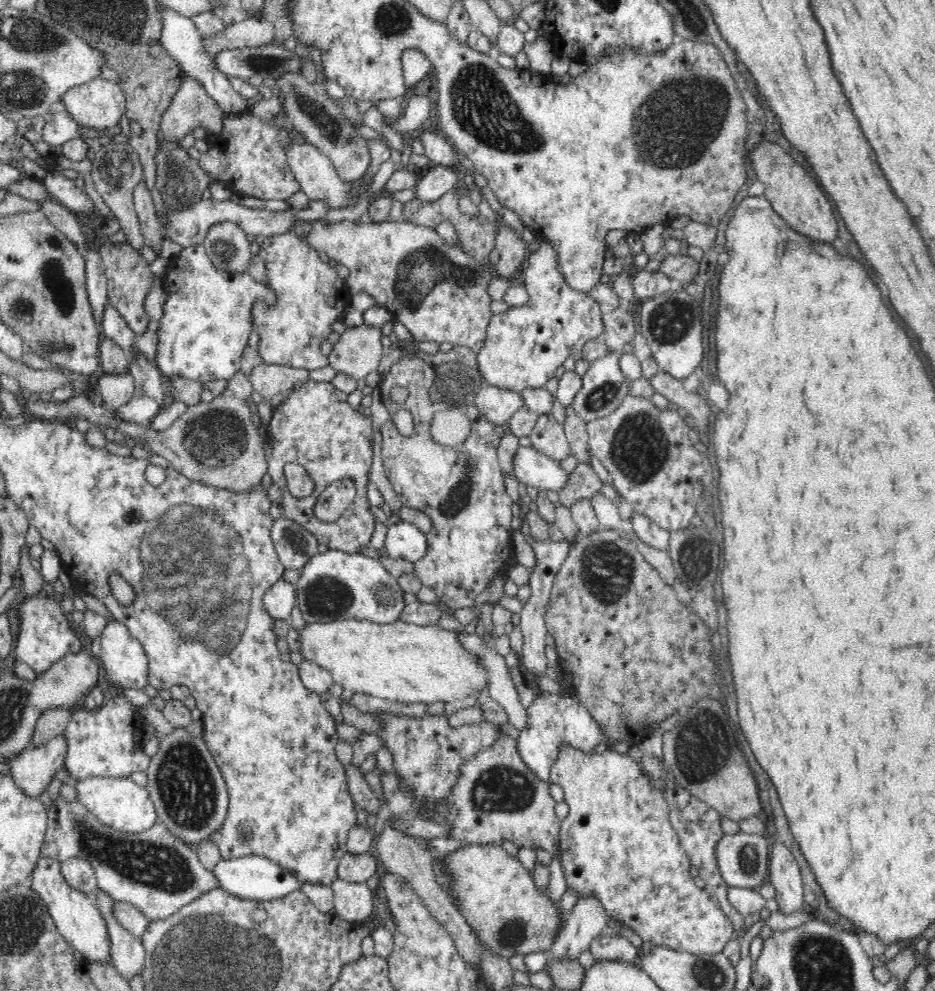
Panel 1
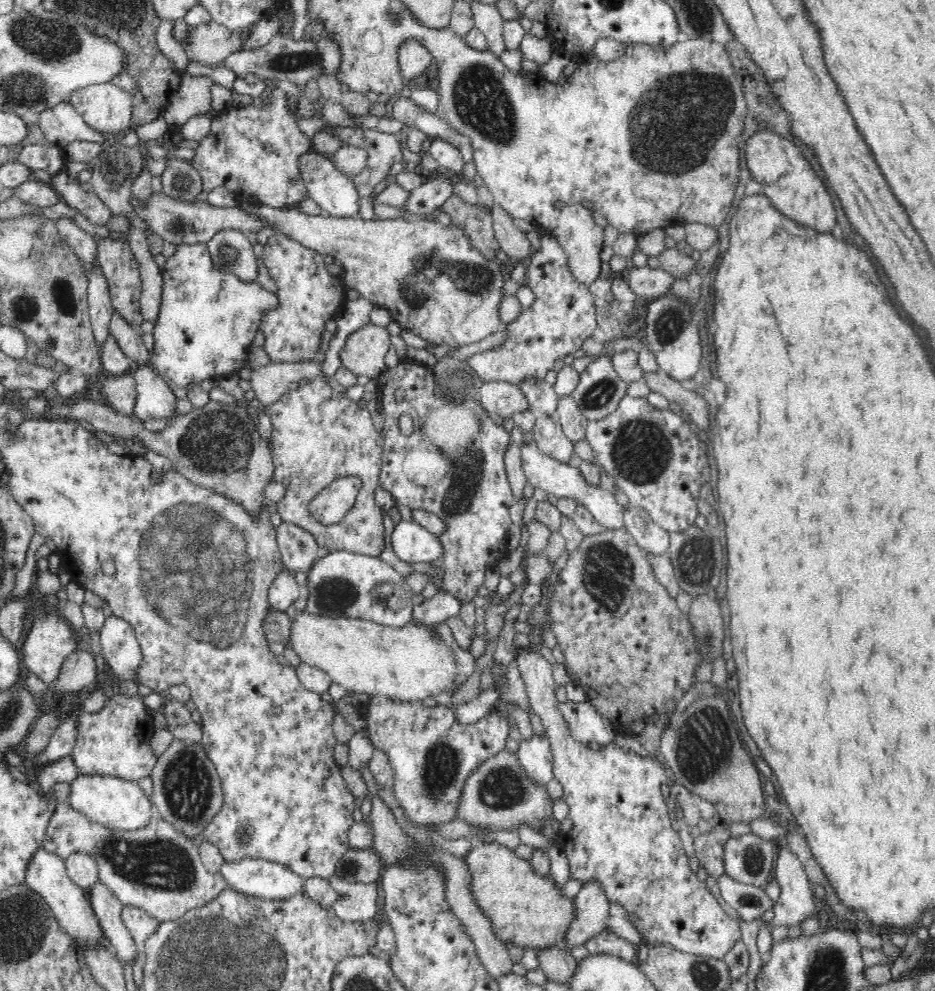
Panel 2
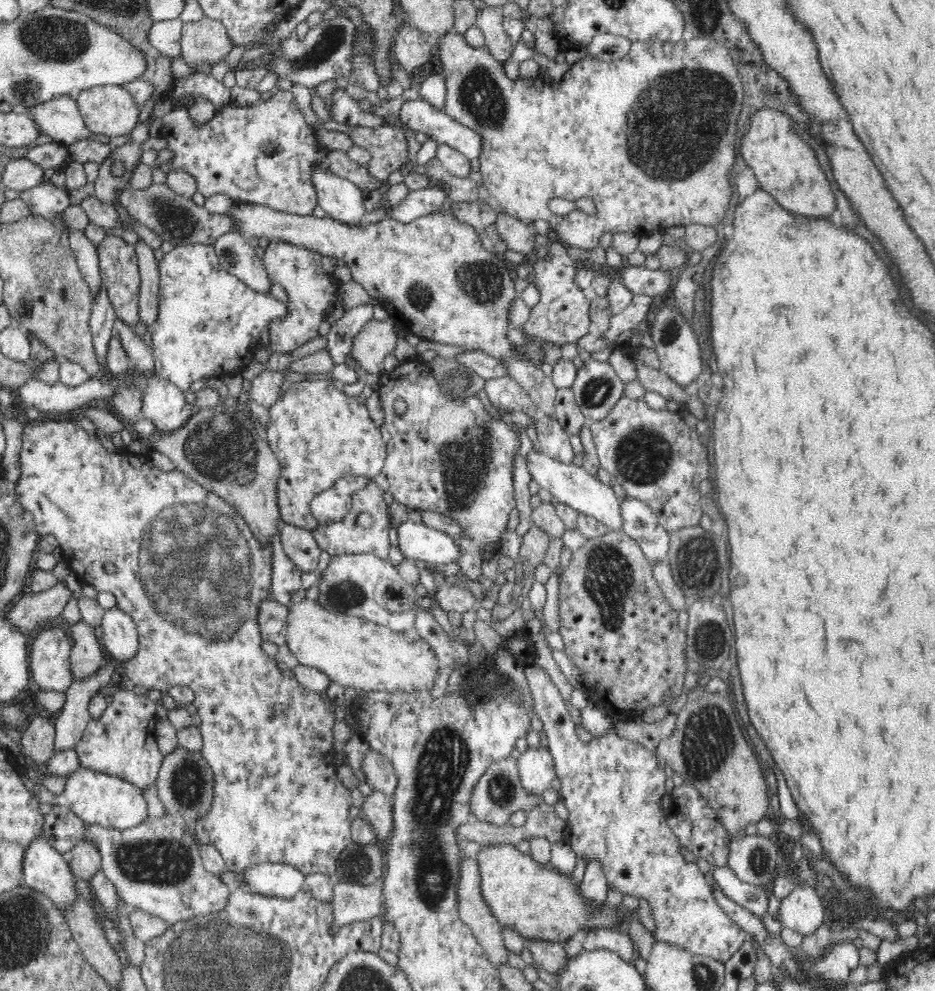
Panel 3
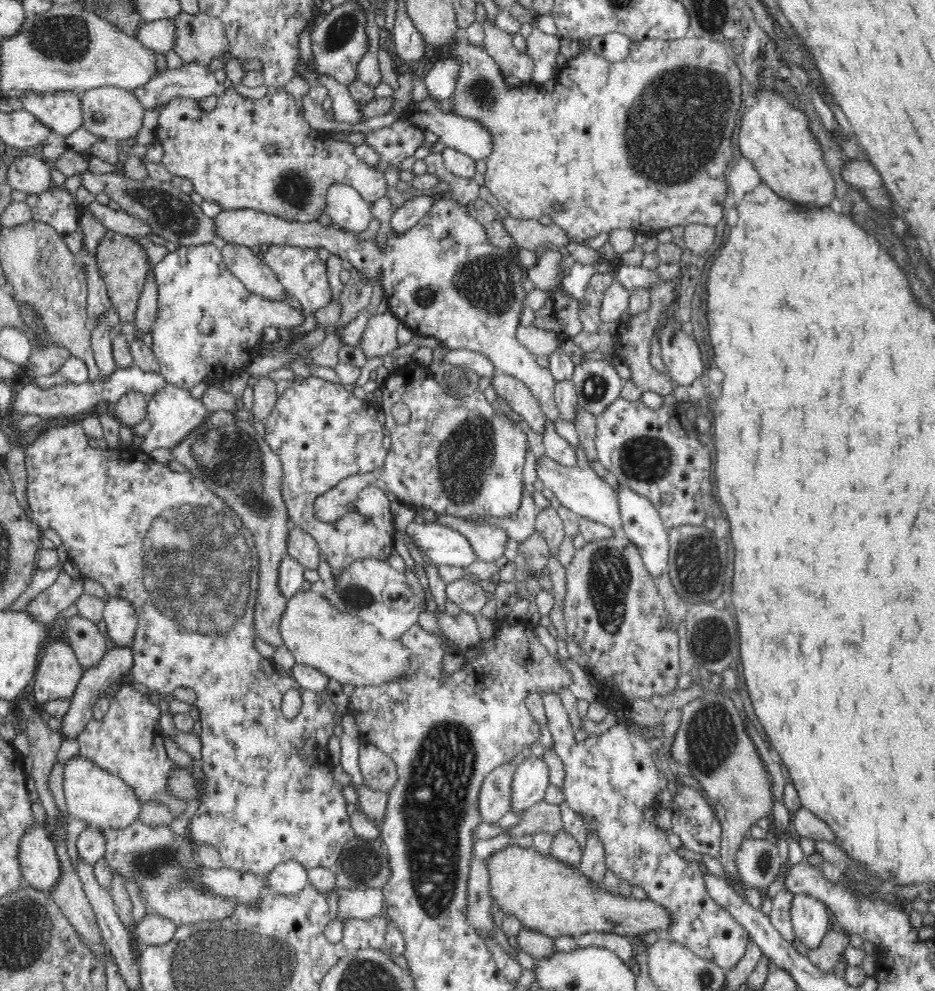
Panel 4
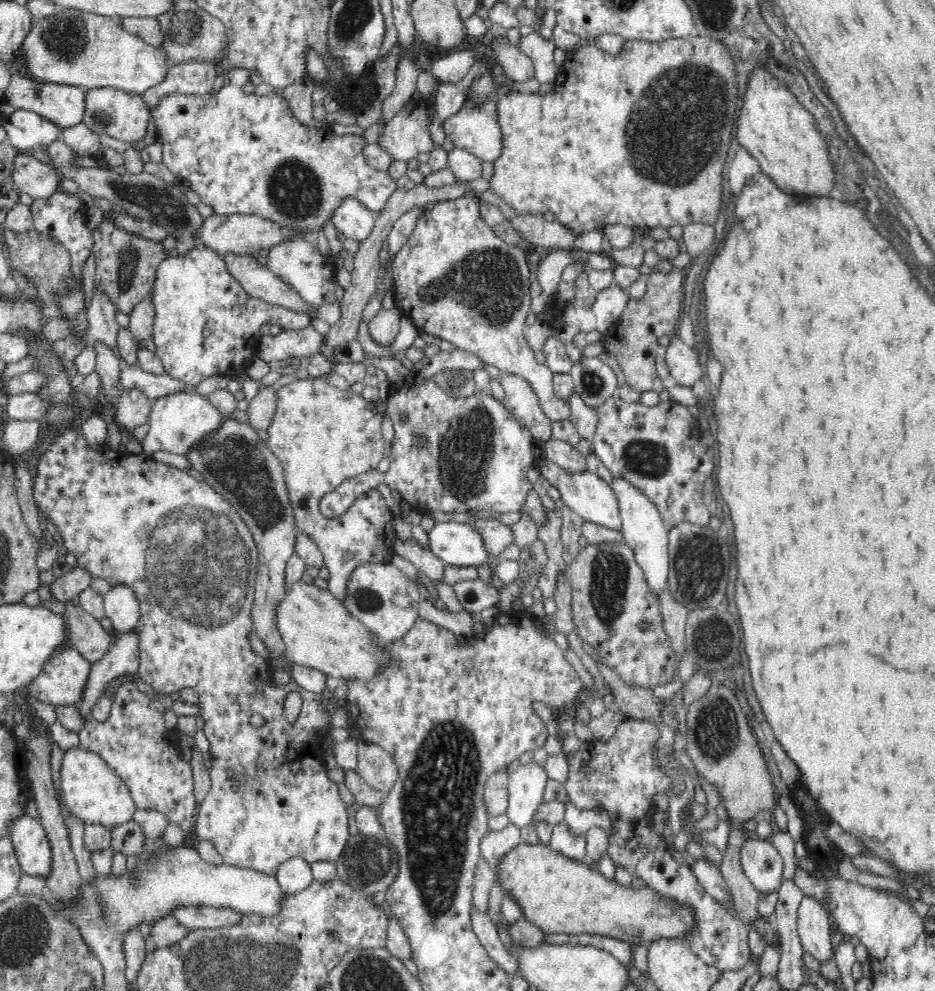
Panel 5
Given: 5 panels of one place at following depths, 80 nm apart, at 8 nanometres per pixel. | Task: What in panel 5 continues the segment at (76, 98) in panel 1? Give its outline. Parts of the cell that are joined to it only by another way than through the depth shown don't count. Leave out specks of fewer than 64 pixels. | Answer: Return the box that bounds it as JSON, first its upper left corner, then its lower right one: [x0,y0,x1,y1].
[83,87,150,144]

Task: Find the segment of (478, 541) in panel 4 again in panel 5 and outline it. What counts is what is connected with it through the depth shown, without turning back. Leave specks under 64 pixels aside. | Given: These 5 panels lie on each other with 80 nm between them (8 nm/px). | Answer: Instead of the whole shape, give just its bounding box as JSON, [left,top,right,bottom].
[470,519,513,562]

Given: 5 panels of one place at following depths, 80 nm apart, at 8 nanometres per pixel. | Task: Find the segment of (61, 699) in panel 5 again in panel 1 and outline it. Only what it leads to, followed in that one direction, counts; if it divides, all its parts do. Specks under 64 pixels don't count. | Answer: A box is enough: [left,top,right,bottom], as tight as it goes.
[12,593,81,674]

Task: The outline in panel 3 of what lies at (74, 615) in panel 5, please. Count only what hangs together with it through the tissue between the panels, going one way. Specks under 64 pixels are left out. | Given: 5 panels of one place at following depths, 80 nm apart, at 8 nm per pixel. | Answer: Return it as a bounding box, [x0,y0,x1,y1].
[70,621,103,681]

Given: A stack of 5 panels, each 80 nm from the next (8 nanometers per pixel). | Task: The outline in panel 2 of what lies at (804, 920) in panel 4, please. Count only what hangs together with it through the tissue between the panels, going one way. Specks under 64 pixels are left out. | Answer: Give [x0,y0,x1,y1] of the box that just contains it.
[772,843,820,926]

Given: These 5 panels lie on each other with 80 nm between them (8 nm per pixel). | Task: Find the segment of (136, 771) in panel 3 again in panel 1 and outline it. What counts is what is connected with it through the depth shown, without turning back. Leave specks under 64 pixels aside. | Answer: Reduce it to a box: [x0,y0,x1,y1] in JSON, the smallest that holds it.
[62,695,151,782]

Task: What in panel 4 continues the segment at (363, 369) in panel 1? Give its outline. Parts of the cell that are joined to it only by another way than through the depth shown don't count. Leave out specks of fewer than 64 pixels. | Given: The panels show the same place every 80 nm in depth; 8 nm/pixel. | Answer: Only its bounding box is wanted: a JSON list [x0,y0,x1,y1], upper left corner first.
[358,310,400,358]

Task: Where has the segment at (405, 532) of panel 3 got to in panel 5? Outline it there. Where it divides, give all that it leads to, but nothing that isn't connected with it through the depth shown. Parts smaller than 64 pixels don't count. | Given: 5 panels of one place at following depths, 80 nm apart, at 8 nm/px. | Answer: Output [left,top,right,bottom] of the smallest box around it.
[427,522,491,566]

